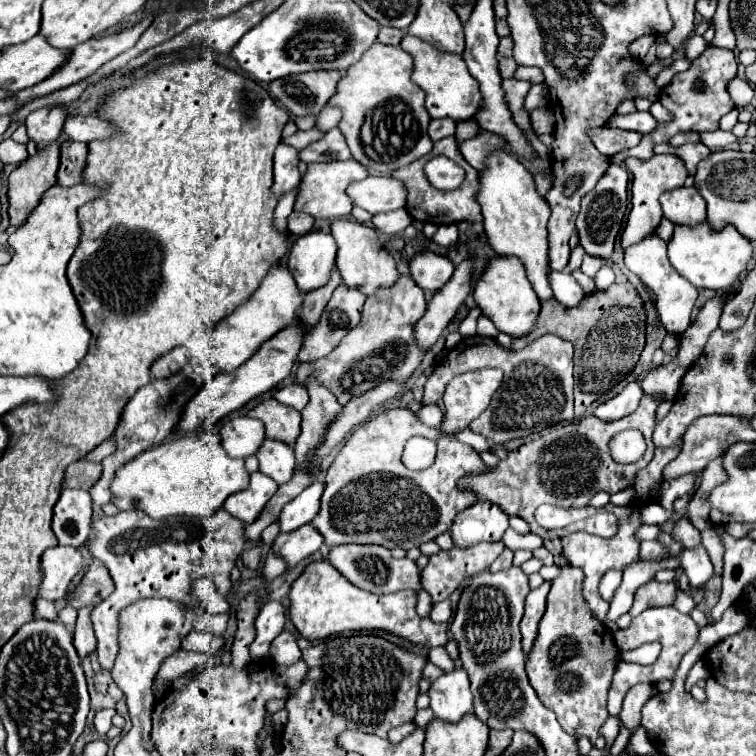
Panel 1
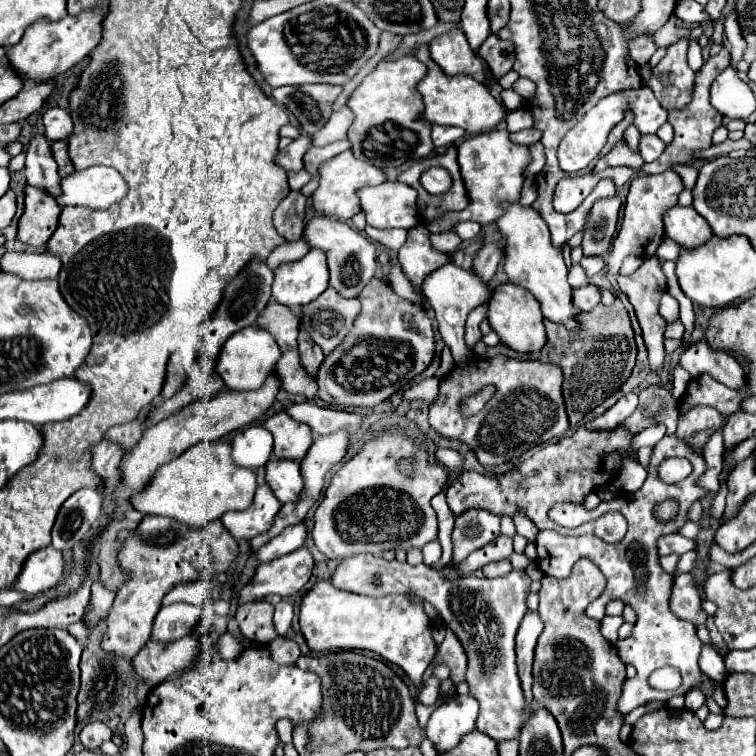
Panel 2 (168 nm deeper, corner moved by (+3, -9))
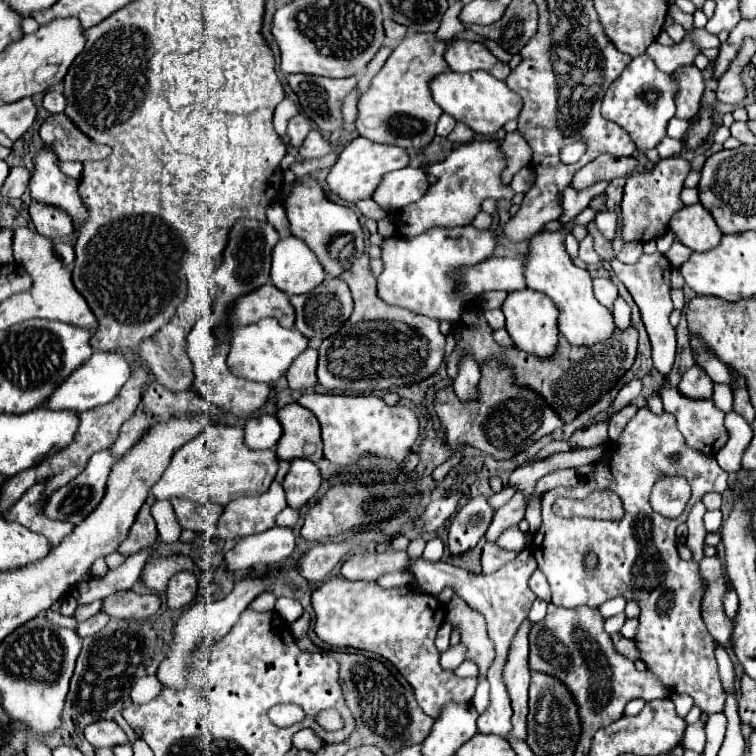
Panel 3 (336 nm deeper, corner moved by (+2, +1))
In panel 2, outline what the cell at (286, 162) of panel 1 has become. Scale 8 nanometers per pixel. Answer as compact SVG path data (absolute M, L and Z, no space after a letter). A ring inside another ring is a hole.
M301 134L297 140L293 140L285 150L281 150L275 156L275 162L285 172L299 172L303 168L303 156L311 148L311 138L307 134Z

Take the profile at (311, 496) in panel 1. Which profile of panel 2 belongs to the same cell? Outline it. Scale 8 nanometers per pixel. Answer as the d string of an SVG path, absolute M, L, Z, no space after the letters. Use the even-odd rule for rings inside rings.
M305 522L293 524L293 526L285 528L279 536L269 540L265 546L261 546L257 552L257 558L259 558L259 562L269 562L269 560L275 560L279 556L285 556L285 554L297 550L299 546L303 546L305 538L307 538Z

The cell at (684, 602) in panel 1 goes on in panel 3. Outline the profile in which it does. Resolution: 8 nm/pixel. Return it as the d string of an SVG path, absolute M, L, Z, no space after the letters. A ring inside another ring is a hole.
M716 646L716 660L718 660L718 673L722 681L724 692L734 694L736 692L736 670L734 664L722 646Z

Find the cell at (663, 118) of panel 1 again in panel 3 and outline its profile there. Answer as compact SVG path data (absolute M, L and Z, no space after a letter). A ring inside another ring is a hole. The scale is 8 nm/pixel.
M672 118L670 124L668 124L668 136L672 136L672 138L682 138L682 136L686 134L688 126L690 126L688 122L684 122L684 120L680 120L680 118Z

